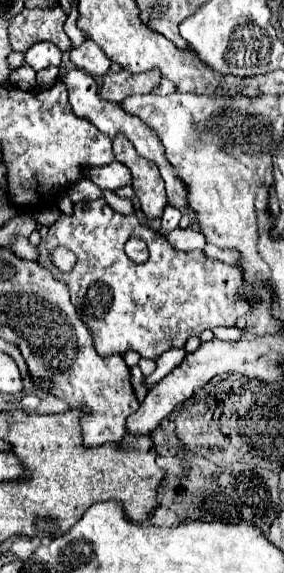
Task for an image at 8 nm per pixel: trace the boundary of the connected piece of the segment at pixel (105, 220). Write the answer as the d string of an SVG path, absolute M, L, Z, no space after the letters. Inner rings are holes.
M104 198L76 202L74 214L72 216L62 214L60 220L54 226L50 226L48 234L42 238L38 250L40 250L38 264L48 268L58 280L62 280L68 286L72 304L76 306L78 316L90 328L96 352L100 356L136 350L140 352L142 358L156 360L162 352L170 348L184 348L188 336L200 336L204 330L212 330L216 326L234 326L236 320L240 316L246 316L250 310L248 302L238 296L238 288L242 286L242 270L238 266L206 258L202 250L182 252L172 248L150 226L138 222L136 214L124 216L120 212L114 212ZM130 236L138 236L148 244L150 250L148 262L136 264L126 256L124 244ZM60 246L76 254L76 264L70 272L60 272L50 260L52 252Z

